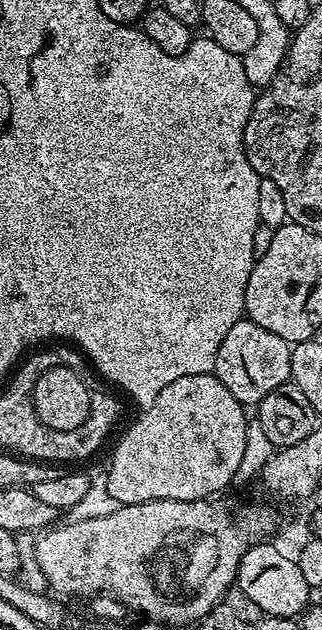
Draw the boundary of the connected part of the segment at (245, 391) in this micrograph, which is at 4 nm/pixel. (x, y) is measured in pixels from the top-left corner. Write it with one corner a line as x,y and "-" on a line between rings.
244,318
235,323
229,334
225,334
225,342
221,342
221,350
217,350
213,375
219,379
221,386
225,386
225,390
229,390
229,394
233,394
233,398
237,398
244,406
255,406
270,391
291,380
291,350
292,345
287,344
285,338
277,338
277,334
257,326
257,322

